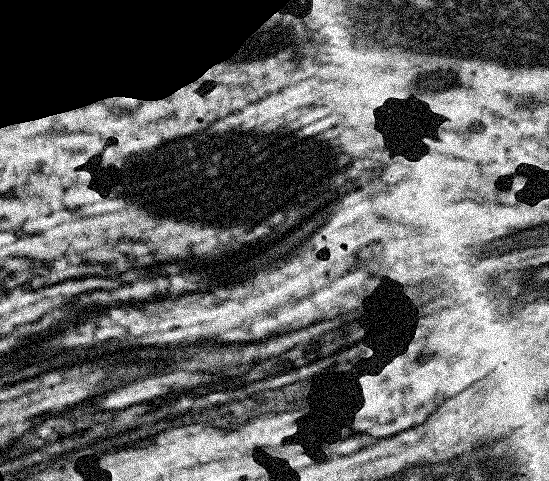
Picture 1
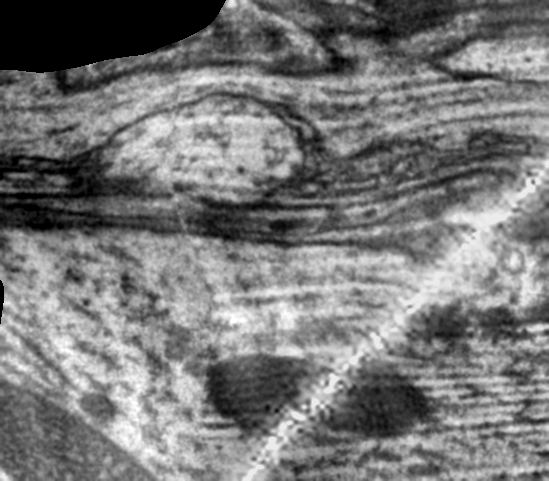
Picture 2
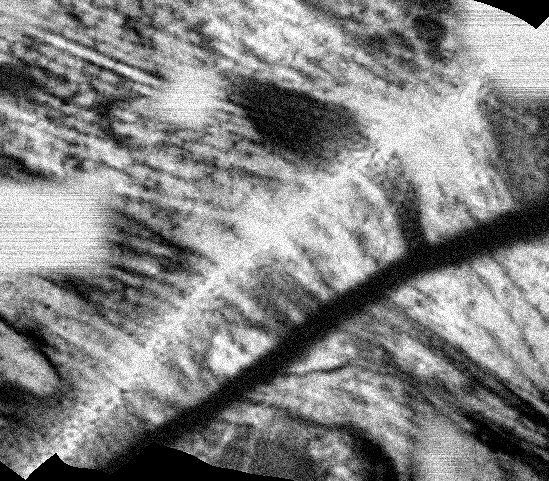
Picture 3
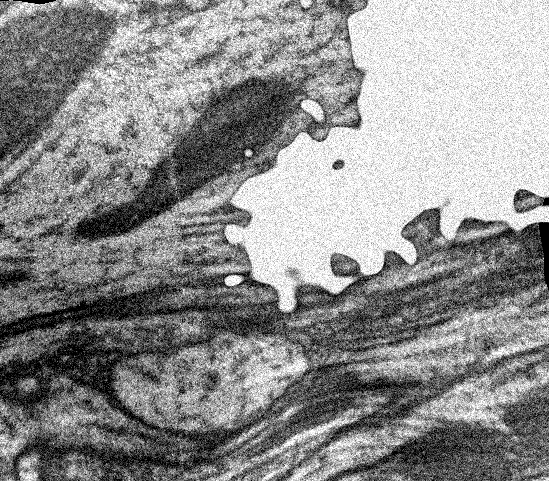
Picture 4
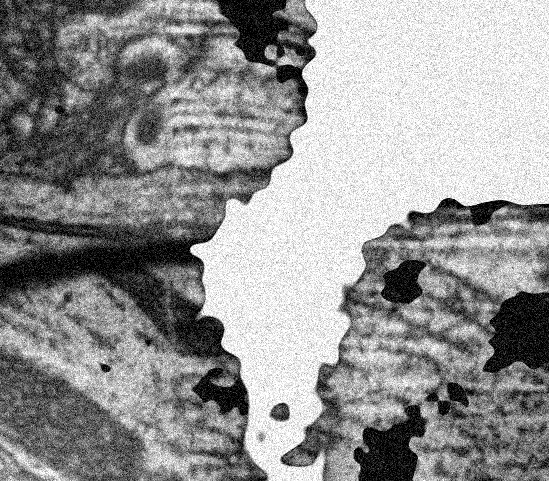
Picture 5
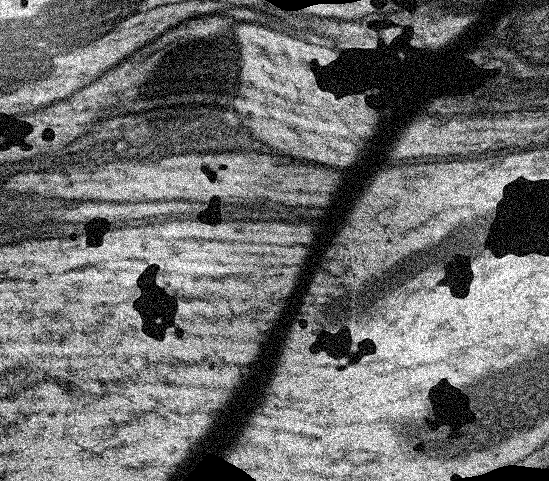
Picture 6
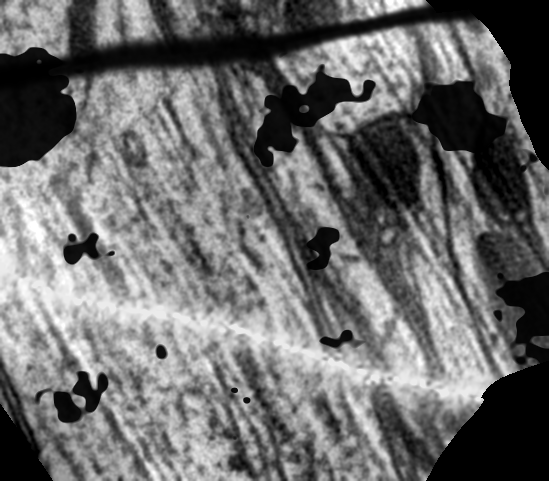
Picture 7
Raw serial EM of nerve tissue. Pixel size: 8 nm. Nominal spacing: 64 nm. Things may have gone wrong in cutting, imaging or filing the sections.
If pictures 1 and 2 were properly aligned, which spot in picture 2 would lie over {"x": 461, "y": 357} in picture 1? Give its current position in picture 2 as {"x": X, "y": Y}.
{"x": 146, "y": 145}

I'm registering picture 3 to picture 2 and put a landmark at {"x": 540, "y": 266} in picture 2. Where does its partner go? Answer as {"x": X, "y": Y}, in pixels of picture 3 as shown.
{"x": 48, "y": 152}

